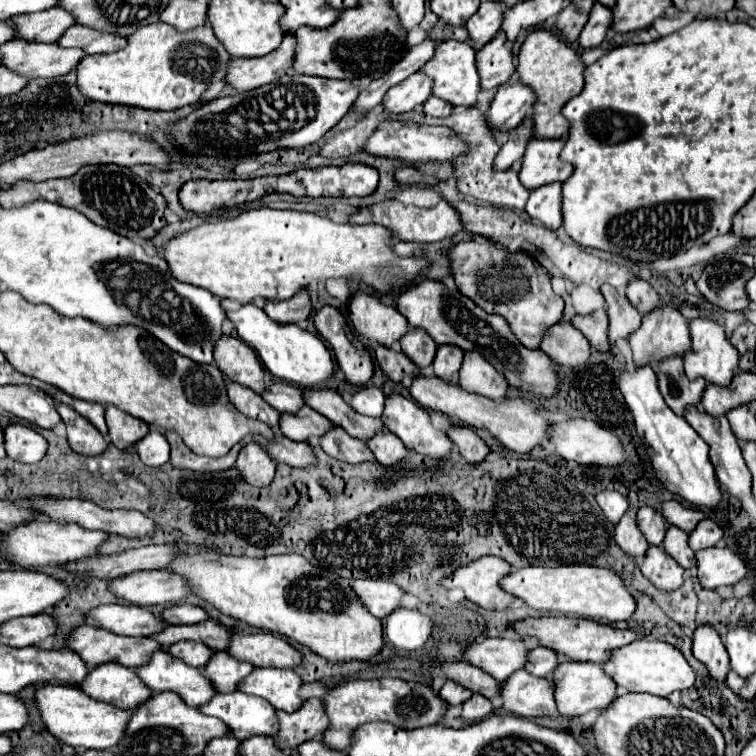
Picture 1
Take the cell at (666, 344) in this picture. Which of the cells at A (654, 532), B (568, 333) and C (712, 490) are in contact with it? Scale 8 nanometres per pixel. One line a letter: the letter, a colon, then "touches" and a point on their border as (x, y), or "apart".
A: apart
B: apart
C: touches (645, 365)

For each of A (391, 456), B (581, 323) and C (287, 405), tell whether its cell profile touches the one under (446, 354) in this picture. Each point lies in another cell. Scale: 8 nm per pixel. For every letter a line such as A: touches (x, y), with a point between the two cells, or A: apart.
A: apart
B: apart
C: apart

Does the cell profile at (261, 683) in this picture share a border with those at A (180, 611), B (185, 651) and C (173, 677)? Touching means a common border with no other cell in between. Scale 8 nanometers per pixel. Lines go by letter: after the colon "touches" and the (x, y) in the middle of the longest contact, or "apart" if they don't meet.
A: apart
B: apart
C: apart

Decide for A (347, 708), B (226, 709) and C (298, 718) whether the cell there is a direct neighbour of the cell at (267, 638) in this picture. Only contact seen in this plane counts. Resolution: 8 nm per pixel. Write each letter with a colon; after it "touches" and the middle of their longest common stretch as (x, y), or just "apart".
A: apart
B: apart
C: apart

